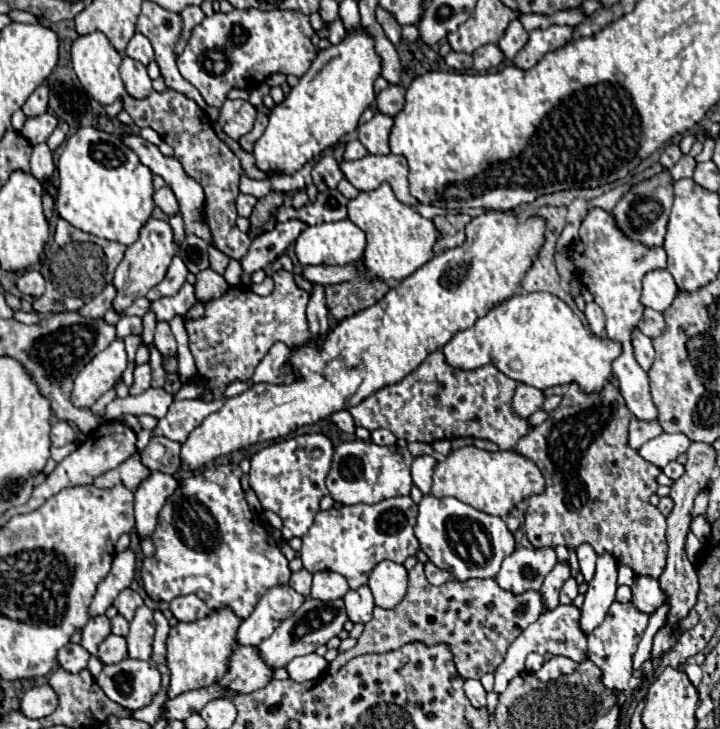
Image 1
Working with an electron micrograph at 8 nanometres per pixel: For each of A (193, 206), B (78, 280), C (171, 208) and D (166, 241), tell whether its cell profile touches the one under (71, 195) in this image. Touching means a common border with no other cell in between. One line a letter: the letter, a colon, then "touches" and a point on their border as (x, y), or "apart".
A: touches (136, 155)
B: touches (92, 234)
C: touches (153, 198)
D: touches (138, 232)

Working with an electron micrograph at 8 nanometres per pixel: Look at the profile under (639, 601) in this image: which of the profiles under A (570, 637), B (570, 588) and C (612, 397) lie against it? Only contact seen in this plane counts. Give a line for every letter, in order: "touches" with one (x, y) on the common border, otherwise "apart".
A: apart
B: apart
C: touches (647, 577)

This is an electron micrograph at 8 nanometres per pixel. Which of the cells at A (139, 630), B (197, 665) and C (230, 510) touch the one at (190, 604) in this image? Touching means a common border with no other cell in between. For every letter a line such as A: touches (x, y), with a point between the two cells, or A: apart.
A: apart
B: touches (198, 619)
C: touches (196, 596)

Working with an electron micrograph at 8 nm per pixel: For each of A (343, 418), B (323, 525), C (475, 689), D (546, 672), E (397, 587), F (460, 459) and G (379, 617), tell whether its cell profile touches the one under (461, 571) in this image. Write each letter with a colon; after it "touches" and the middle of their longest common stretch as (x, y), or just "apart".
A: apart
B: touches (414, 527)
C: apart
D: apart
E: apart
F: touches (466, 504)
G: touches (472, 578)

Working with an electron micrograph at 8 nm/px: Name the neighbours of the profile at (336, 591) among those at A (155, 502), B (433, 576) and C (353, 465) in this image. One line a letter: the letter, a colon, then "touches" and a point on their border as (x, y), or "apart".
A: apart
B: apart
C: apart

